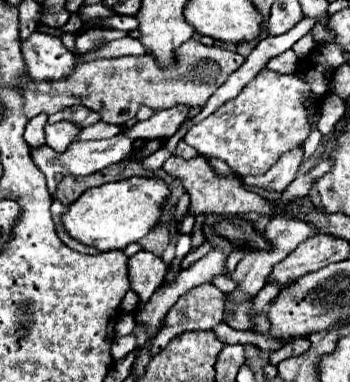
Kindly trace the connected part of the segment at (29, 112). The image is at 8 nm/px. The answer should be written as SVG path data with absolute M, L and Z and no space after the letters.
M189 40L179 46L179 66L171 70L159 70L155 58L147 56L121 56L111 60L91 60L75 66L69 78L57 82L33 82L23 78L23 98L25 116L33 118L41 112L55 114L69 106L85 106L101 116L107 124L127 124L135 118L139 106L149 106L151 110L167 110L171 106L183 104L189 108L203 108L211 94L225 84L229 74L233 74L245 58L233 50L221 46L203 46L197 40Z

